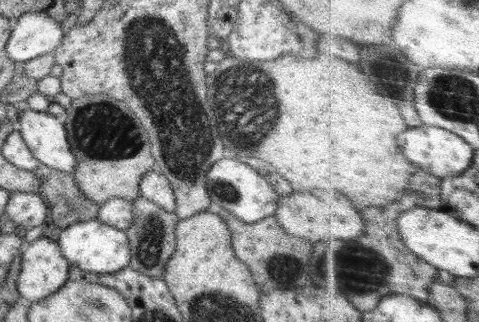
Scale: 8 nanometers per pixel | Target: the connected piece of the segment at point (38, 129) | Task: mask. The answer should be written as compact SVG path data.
M23 110L18 114L16 129L32 156L42 165L66 174L74 172L77 160L69 145L62 118L50 112Z

